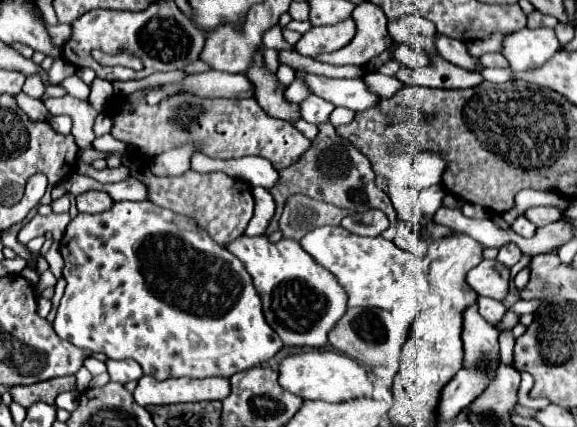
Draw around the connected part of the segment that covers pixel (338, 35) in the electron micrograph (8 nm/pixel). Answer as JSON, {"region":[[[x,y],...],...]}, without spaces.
{"region":[[[353,18],[333,24],[333,26],[313,26],[309,32],[301,36],[295,44],[295,50],[303,56],[317,56],[323,52],[335,52],[349,44],[355,36]]]}

